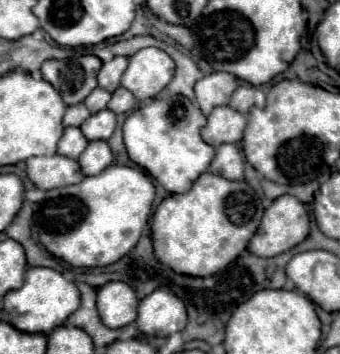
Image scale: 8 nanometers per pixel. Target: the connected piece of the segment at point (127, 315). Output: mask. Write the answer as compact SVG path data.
M108 282L98 288L98 314L110 328L122 328L136 320L138 296L126 282Z

